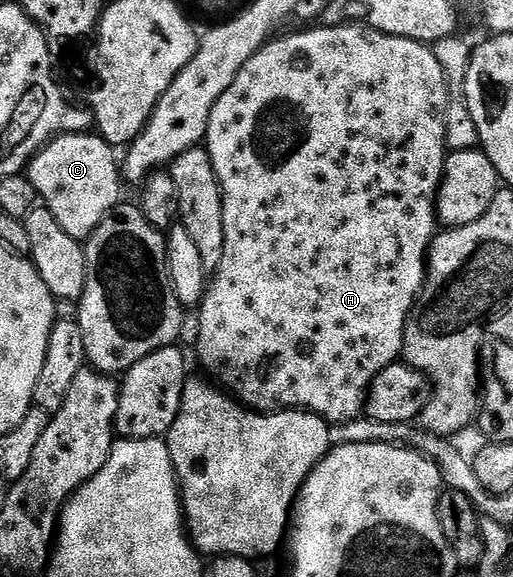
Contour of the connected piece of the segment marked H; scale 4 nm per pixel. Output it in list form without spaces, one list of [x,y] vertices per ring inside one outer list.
[[[317,25],[311,31],[298,31],[295,35],[286,35],[283,39],[279,37],[271,38],[265,47],[253,55],[242,66],[236,81],[216,101],[212,109],[212,117],[208,121],[204,146],[210,155],[210,160],[214,166],[214,172],[218,178],[218,184],[222,190],[222,217],[224,219],[224,257],[220,257],[218,270],[213,272],[206,288],[206,294],[202,297],[202,302],[197,308],[198,314],[198,359],[202,362],[202,367],[207,371],[205,374],[219,388],[225,389],[237,402],[253,409],[259,413],[273,413],[283,409],[301,409],[311,411],[313,415],[319,415],[327,423],[343,423],[349,419],[359,418],[363,414],[366,406],[366,392],[370,389],[370,383],[388,365],[399,362],[402,354],[402,342],[404,341],[404,325],[406,318],[410,316],[410,311],[414,303],[418,300],[418,294],[422,288],[422,282],[426,279],[426,257],[430,249],[430,242],[436,234],[436,212],[434,201],[438,197],[438,186],[442,184],[442,172],[446,169],[446,156],[448,148],[446,145],[446,106],[450,100],[450,90],[444,77],[444,69],[440,69],[440,61],[436,61],[433,46],[425,43],[417,43],[404,37],[392,37],[379,31],[372,30],[371,27],[361,25],[343,25],[340,27],[327,27]]]

